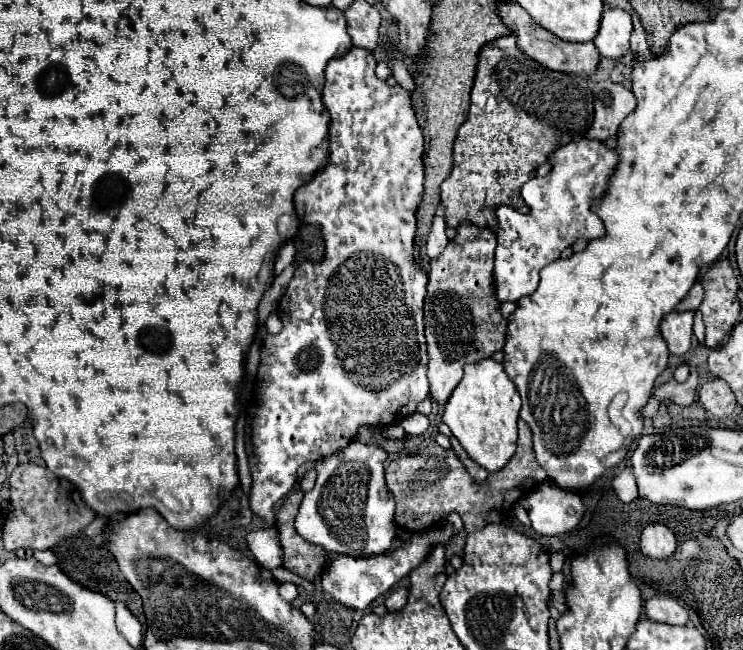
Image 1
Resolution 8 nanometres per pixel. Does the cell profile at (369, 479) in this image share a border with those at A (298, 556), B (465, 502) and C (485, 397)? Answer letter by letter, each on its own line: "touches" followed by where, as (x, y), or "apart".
A: touches (302, 535)
B: touches (390, 491)
C: apart

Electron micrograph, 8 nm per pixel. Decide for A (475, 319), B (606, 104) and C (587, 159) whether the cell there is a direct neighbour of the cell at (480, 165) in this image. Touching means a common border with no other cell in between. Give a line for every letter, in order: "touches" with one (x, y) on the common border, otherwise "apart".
A: touches (475, 225)
B: touches (593, 108)
C: touches (497, 218)

